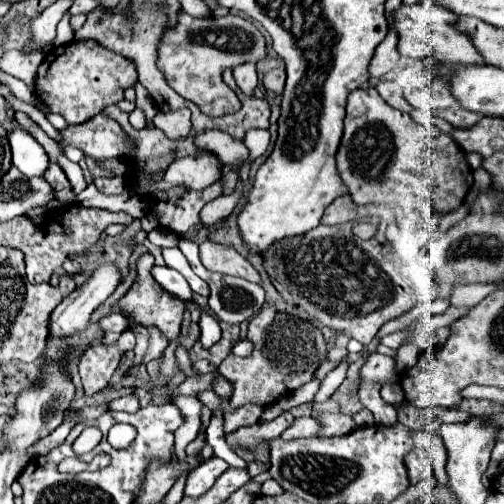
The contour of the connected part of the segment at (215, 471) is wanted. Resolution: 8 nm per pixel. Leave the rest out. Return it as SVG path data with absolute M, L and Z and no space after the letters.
M210 458L206 462L202 462L200 466L196 466L188 478L186 478L186 488L184 494L188 496L202 496L204 492L208 492L208 488L212 488L212 484L216 482L216 478L220 474L226 472L226 462L222 458Z

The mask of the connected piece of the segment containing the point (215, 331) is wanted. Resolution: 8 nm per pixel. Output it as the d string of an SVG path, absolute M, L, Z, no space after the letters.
M202 312L202 318L200 318L200 328L202 328L200 344L204 346L204 350L208 350L208 348L212 348L220 340L222 330L218 326L218 320L208 316L208 314L204 314L204 312Z

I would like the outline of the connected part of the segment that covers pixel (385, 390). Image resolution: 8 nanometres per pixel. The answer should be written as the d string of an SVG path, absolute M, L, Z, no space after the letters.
M399 384L385 385L380 390L382 399L389 404L396 405L404 401L404 392Z

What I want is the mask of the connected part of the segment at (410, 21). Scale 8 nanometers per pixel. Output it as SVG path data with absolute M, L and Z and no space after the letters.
M414 4L414 6L400 6L394 14L394 28L398 32L398 52L406 58L434 58L442 64L466 64L466 66L484 66L484 58L478 54L474 44L464 32L456 32L458 16L448 12L438 4Z

